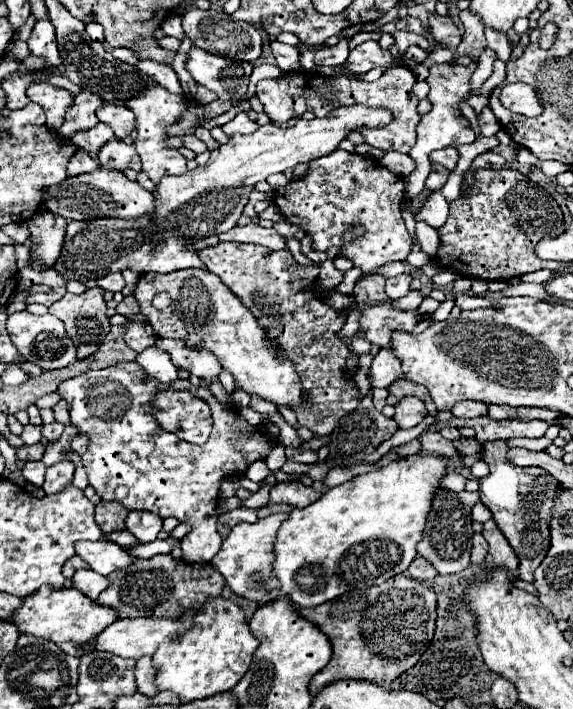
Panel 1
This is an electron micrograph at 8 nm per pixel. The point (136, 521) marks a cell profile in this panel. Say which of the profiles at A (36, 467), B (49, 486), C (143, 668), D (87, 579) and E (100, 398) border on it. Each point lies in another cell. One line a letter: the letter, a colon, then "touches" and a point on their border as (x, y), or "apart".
A: apart
B: apart
C: apart
D: apart
E: touches (148, 511)

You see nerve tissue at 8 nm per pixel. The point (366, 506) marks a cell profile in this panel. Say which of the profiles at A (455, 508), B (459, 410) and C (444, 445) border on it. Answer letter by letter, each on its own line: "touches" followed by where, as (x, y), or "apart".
A: touches (426, 521)
B: apart
C: touches (438, 455)

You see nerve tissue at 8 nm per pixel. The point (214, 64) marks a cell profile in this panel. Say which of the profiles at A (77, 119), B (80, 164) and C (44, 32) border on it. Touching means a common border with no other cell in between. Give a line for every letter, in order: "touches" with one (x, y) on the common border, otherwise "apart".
A: apart
B: apart
C: apart

